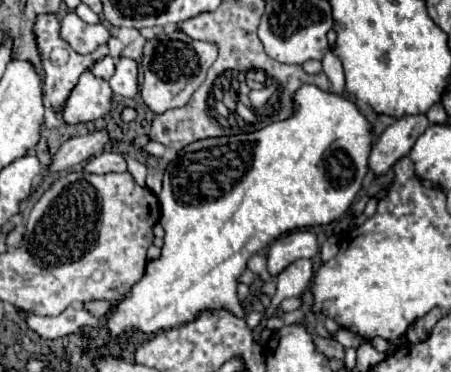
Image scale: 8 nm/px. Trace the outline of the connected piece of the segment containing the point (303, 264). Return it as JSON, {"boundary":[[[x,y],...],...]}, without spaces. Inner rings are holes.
{"boundary":[[[298,259],[292,265],[288,265],[276,277],[278,289],[276,289],[276,295],[272,297],[270,307],[278,309],[280,303],[288,297],[302,297],[310,289],[312,277],[314,277],[314,271],[312,271],[312,261],[310,259]]]}

